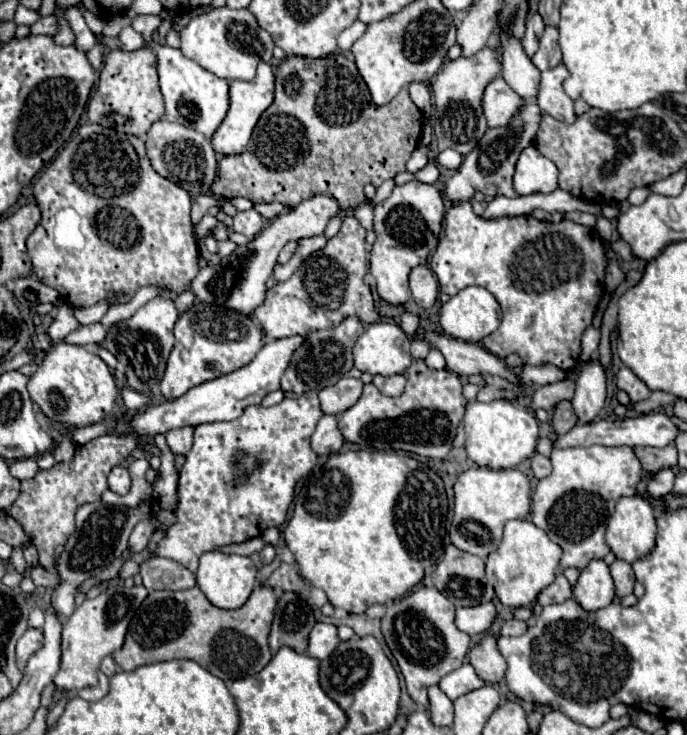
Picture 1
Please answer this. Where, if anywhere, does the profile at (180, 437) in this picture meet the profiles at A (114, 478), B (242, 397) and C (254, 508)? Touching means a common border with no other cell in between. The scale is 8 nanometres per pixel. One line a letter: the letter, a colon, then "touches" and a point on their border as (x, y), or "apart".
A: apart
B: touches (179, 427)
C: touches (192, 441)

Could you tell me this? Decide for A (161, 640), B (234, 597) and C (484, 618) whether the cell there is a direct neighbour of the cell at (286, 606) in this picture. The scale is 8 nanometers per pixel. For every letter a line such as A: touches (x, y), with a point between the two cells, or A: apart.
A: touches (271, 625)
B: apart
C: apart

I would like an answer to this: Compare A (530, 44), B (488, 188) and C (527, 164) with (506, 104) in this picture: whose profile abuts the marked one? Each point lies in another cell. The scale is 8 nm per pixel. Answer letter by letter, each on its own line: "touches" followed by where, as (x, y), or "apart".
A: apart
B: touches (511, 120)
C: apart

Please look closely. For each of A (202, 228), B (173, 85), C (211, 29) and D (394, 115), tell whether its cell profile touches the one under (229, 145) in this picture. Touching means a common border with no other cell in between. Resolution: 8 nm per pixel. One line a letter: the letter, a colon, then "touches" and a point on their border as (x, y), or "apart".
A: apart
B: touches (226, 113)
C: touches (255, 72)
D: touches (259, 117)

